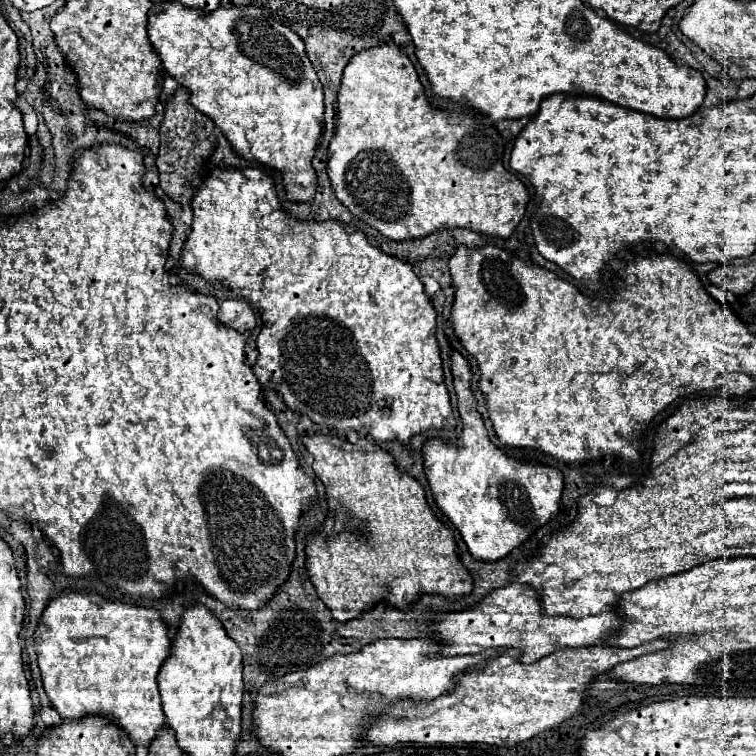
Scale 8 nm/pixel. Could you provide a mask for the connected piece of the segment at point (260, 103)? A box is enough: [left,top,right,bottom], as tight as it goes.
[147,2,323,202]

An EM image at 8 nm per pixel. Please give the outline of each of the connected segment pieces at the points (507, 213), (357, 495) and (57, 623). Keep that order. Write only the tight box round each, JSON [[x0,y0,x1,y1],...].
[[327,44,529,242],[303,434,473,622],[35,592,171,746]]

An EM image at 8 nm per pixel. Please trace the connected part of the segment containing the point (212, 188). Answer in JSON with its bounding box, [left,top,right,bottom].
[179,168,455,448]

